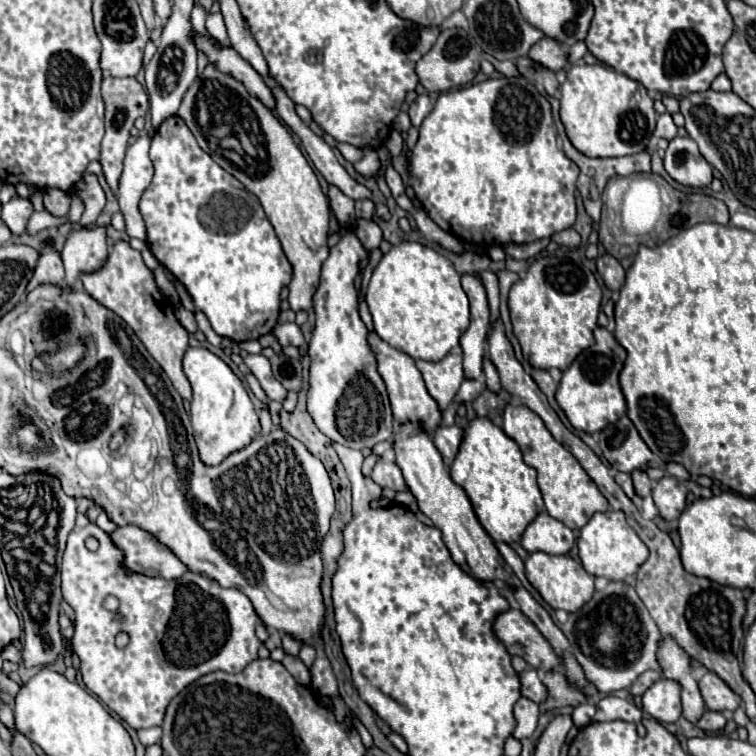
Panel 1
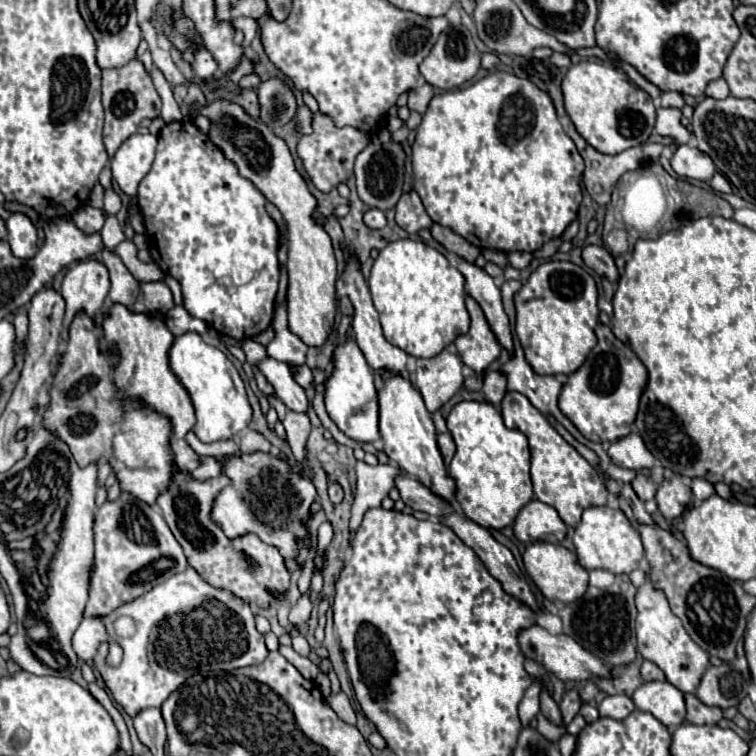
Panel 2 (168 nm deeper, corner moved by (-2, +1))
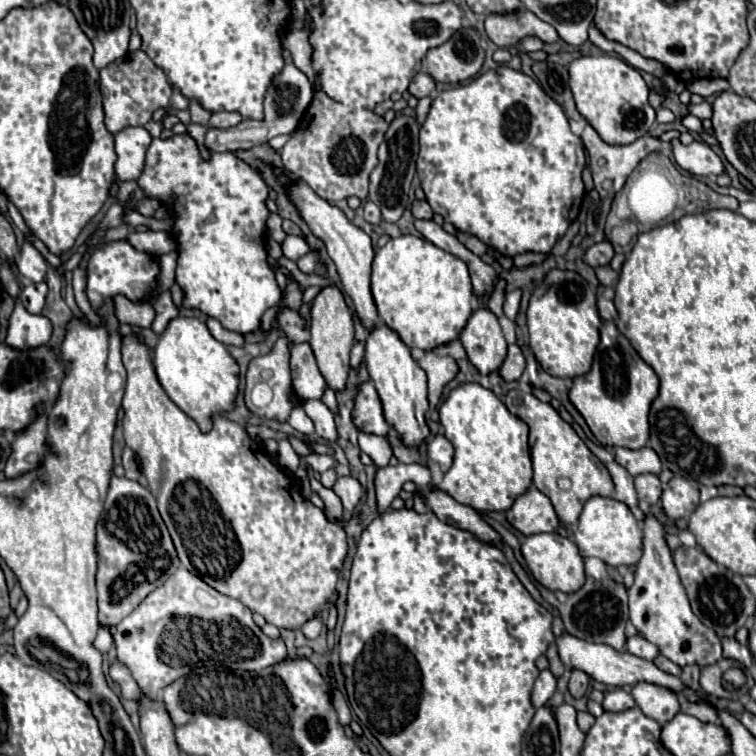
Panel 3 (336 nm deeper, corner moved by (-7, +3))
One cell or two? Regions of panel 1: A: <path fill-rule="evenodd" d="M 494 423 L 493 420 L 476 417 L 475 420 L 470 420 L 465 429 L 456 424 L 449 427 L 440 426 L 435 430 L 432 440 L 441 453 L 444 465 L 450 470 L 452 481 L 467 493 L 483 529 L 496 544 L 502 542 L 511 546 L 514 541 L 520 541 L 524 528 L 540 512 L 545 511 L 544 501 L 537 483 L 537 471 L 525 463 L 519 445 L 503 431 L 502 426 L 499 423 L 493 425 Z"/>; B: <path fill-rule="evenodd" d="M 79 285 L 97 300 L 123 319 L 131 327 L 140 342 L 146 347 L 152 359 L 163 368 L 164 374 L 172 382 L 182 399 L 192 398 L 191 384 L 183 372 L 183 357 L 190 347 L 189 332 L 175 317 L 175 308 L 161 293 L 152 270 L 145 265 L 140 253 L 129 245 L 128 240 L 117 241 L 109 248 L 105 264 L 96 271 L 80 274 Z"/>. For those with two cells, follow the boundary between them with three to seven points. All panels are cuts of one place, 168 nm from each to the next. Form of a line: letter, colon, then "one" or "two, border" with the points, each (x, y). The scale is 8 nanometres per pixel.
A: two, border (464, 429), (462, 441), (449, 468)
B: one

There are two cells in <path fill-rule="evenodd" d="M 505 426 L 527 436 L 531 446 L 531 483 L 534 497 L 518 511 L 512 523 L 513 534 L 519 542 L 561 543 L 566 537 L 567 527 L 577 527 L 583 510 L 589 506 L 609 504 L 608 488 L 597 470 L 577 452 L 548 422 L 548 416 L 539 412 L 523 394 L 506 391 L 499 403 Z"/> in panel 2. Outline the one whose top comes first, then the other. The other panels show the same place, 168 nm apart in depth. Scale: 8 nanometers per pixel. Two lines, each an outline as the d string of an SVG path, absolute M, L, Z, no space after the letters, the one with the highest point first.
M506 391L499 403L499 409L505 426L521 430L529 440L534 497L553 506L566 526L577 527L585 508L609 504L607 497L610 498L610 495L602 476L551 426L548 416L539 412L523 394Z
M533 497L518 511L512 526L515 538L526 544L540 541L561 543L568 530L557 510L540 502L537 497Z

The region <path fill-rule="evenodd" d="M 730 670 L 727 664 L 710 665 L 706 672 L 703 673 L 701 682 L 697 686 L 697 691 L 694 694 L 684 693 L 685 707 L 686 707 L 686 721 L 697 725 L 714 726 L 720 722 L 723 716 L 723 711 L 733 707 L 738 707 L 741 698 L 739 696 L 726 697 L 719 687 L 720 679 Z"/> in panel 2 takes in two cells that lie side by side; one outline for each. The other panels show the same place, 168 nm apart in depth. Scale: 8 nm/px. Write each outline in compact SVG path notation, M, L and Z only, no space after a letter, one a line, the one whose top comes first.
M727 664L722 665L710 665L707 667L706 672L703 673L701 682L697 686L697 691L695 691L695 696L707 704L707 706L717 706L717 708L722 708L722 711L733 707L738 707L741 698L739 696L726 697L719 687L720 679L730 670Z
M684 693L686 721L697 725L714 726L723 716L722 708L707 706L695 694Z

